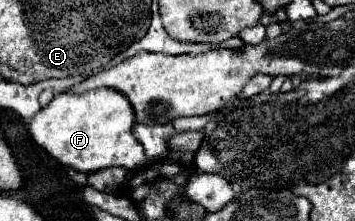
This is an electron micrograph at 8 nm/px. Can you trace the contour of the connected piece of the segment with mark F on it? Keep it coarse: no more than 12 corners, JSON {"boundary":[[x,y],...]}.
{"boundary":[[111,88],[61,92],[29,126],[75,172],[147,156],[129,100]]}

